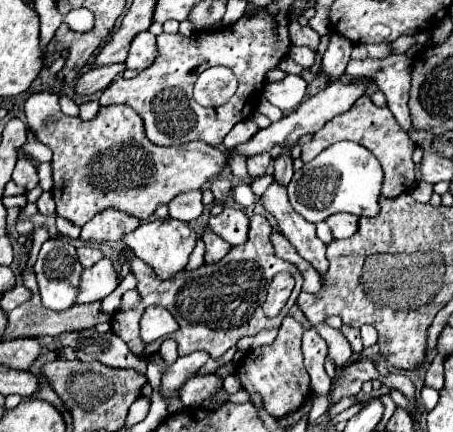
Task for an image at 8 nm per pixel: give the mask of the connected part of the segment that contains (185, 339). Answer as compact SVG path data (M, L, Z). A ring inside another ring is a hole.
M253 215L249 219L249 235L243 245L231 247L231 251L227 253L227 257L223 257L223 261L217 261L215 265L205 263L205 265L193 269L191 273L187 273L187 271L177 273L175 277L171 277L171 281L159 281L159 277L155 277L155 273L151 273L151 267L147 263L133 257L131 271L137 277L137 291L141 295L141 305L131 311L113 313L113 317L111 317L113 333L129 345L133 355L149 357L149 355L157 353L159 345L163 343L165 337L161 337L153 343L145 343L139 337L139 319L149 305L161 305L161 307L169 309L169 313L179 323L179 329L173 331L171 335L167 335L177 341L179 357L189 355L197 349L203 349L213 359L217 359L227 349L231 349L241 337L257 335L261 329L273 329L273 327L279 329L281 321L285 319L285 315L297 301L297 295L301 293L303 279L301 279L301 273L295 269L295 265L291 265L275 255L275 249L271 245L271 231L273 229L263 215ZM281 271L287 271L293 275L295 289L291 293L291 301L287 301L283 311L275 319L269 319L263 313L263 303L265 303L267 289L269 289L273 277Z

